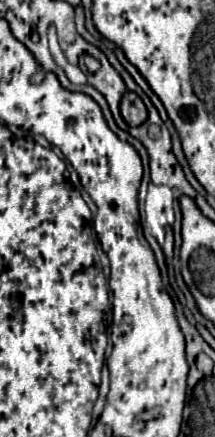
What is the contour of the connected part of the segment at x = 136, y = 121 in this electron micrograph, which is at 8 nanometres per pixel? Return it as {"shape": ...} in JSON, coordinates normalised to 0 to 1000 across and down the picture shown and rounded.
{"shape":[[[586,208],[558,231],[558,256],[600,291],[633,291],[684,275],[688,256],[651,222],[614,211]]]}

